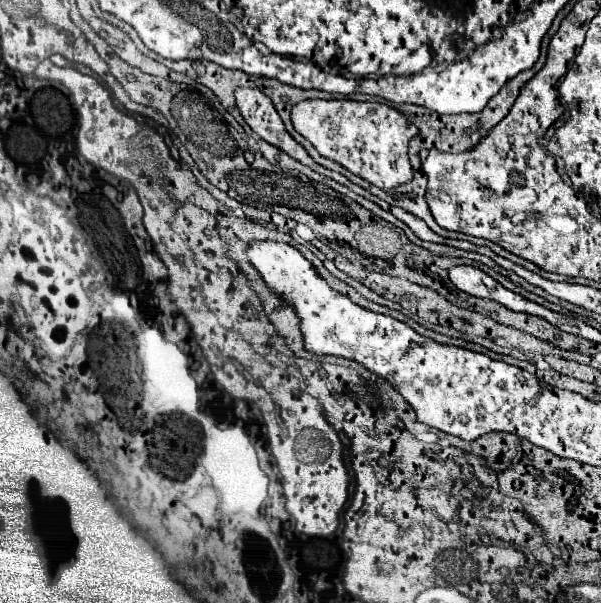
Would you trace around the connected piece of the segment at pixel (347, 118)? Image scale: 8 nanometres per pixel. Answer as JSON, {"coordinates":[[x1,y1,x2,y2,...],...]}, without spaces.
{"coordinates":[[303,100,293,106,291,122,321,156,341,164,373,186,399,186,399,182,413,178,407,144,419,134,419,128,397,108,357,100]]}

